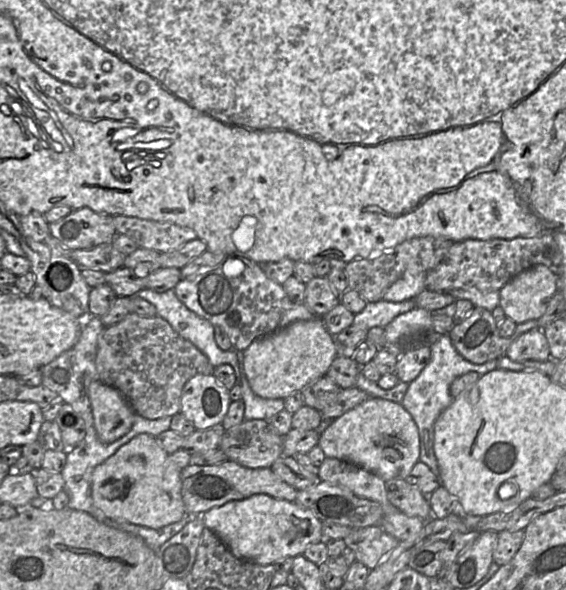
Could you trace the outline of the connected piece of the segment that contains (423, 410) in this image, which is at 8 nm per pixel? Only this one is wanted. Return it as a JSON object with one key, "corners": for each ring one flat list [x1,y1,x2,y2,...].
{"corners":[[448,334,430,345,431,358,421,373,409,383,408,389,400,402,410,413,418,427,420,455,419,461,426,464,439,478,439,467,434,452,434,423,440,413,453,401,449,387,453,380,470,371,477,372,480,376,497,368,498,359,487,361,483,364,474,364,463,358,455,349]]}

